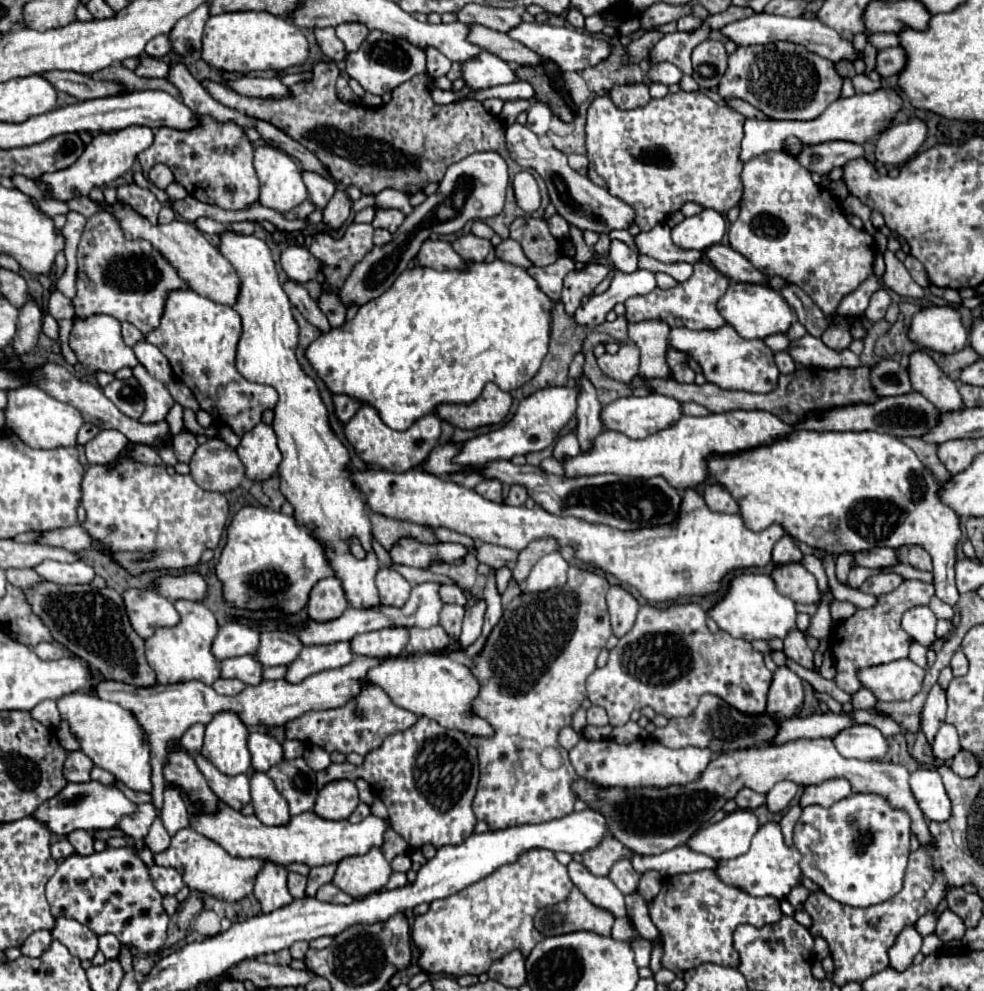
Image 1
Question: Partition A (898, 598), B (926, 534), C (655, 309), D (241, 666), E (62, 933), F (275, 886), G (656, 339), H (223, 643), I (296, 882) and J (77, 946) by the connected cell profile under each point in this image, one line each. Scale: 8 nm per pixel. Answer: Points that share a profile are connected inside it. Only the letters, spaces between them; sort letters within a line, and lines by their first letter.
A
B
C
D
E J
F
G
H
I

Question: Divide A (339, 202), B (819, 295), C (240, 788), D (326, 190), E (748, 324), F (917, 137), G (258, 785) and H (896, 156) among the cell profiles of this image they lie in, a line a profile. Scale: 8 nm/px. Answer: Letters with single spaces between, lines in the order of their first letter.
A
B
C
D
E
F H
G

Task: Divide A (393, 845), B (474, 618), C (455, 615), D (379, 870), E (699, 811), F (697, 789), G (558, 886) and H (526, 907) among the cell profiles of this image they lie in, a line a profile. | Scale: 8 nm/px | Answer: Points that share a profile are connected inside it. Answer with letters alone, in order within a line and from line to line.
A
B
C
D
E F
G H

